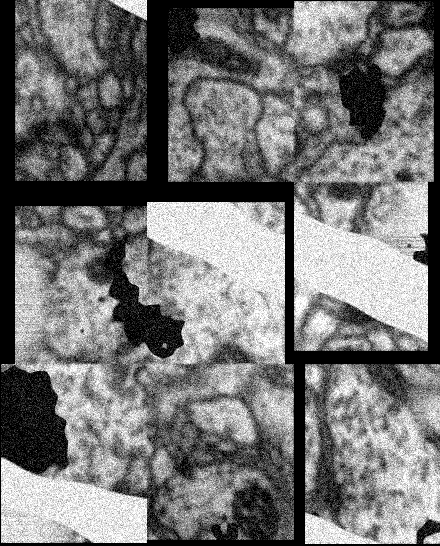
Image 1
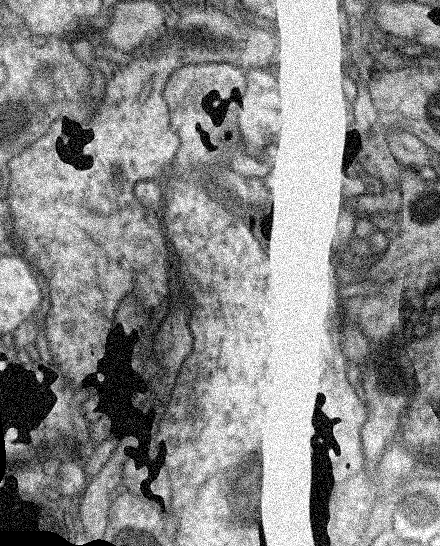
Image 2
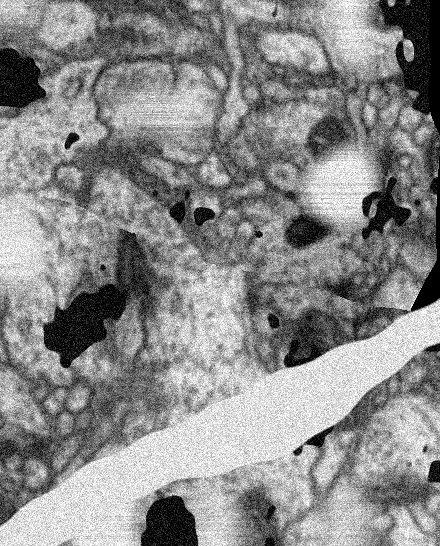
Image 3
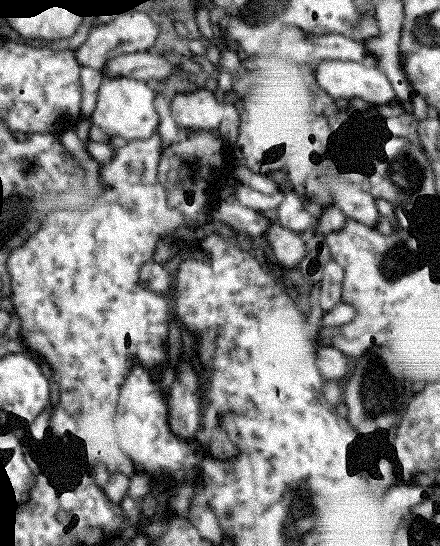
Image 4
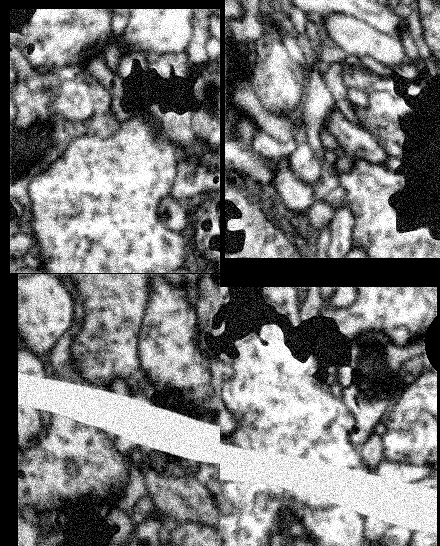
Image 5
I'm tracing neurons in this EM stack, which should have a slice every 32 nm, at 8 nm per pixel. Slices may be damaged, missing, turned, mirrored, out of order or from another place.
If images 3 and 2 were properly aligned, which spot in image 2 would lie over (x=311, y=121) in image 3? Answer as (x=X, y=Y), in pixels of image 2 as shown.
(x=426, y=92)

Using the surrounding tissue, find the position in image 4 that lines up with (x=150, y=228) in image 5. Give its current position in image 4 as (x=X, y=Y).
(x=131, y=295)

